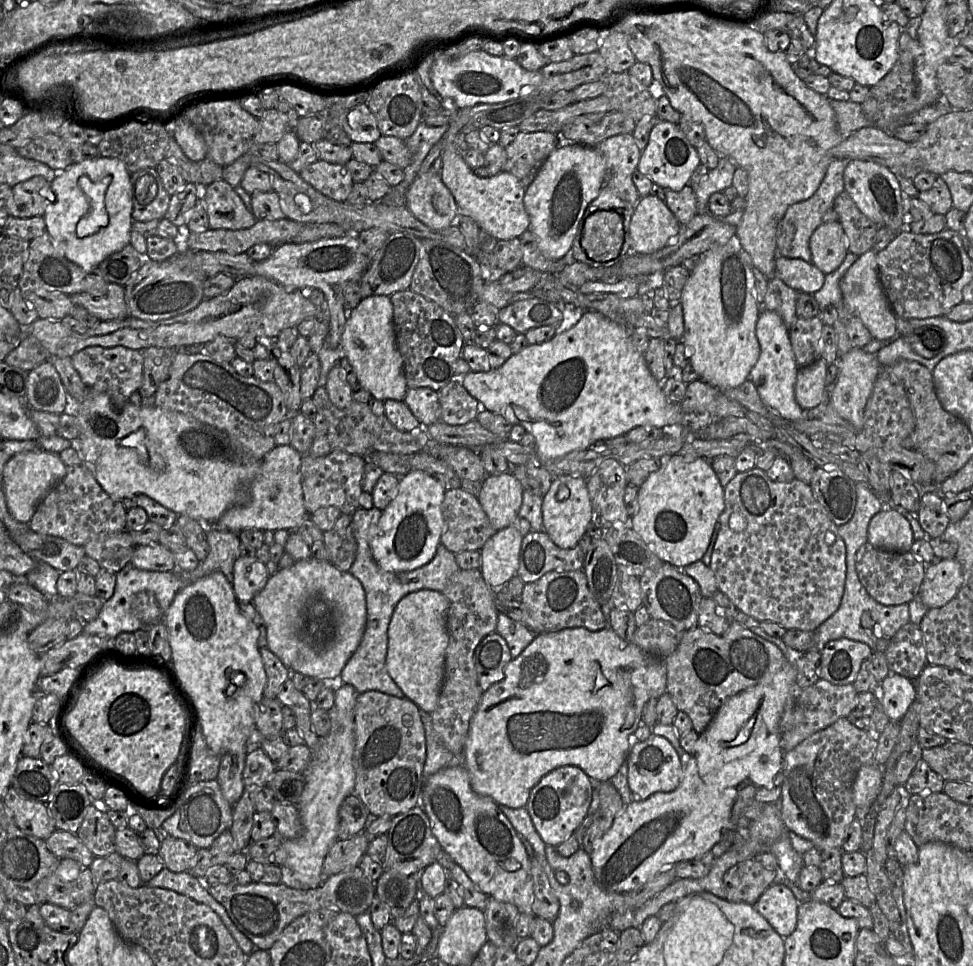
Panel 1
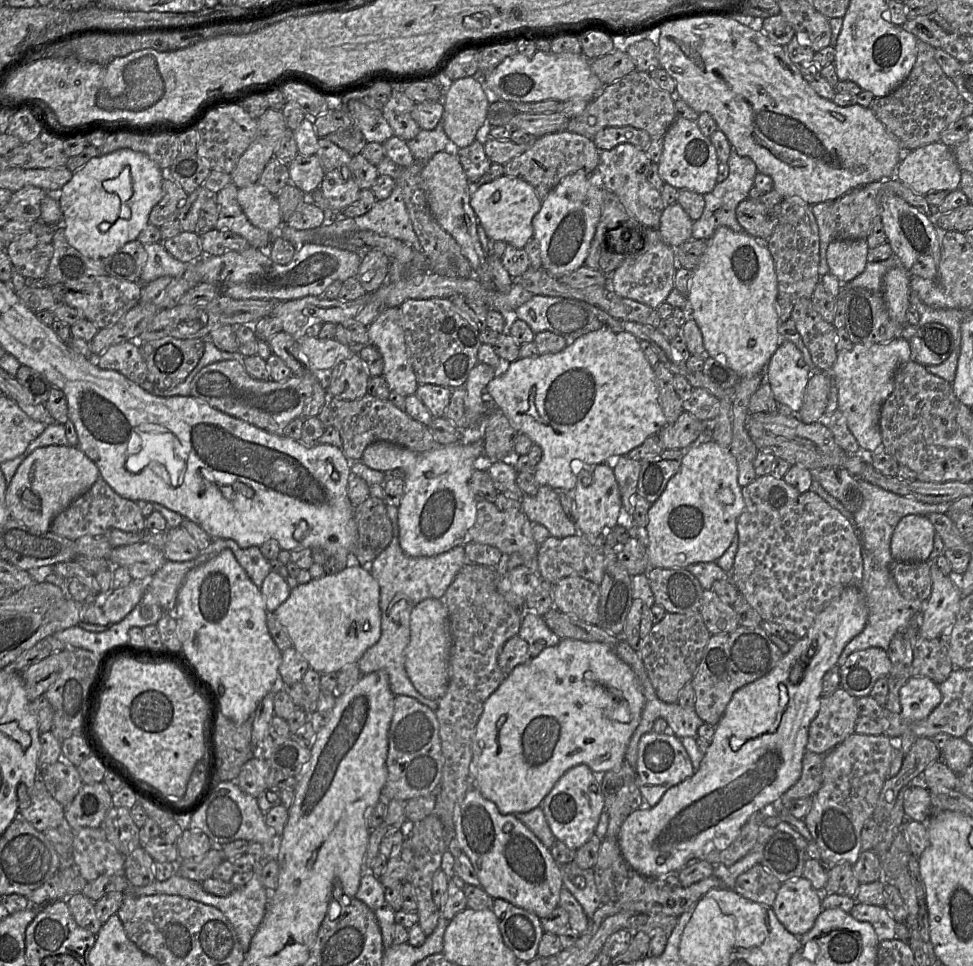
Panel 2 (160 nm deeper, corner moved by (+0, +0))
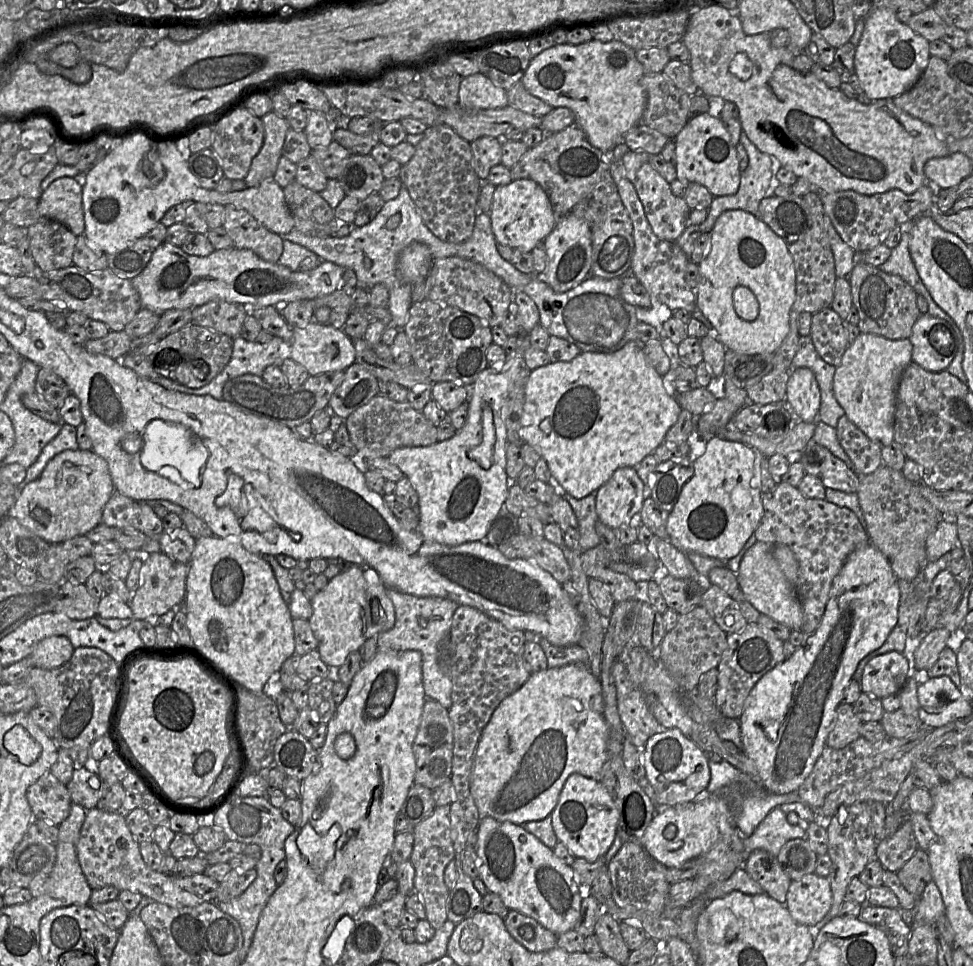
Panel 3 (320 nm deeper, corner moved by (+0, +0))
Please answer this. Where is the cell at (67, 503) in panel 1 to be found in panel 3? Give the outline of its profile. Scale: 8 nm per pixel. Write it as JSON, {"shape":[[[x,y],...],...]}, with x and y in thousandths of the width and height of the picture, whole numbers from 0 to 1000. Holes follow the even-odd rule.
{"shape":[[[118,507],[109,521],[104,542],[118,547],[135,546],[154,557],[162,557],[168,551],[168,539],[149,520],[134,517]]]}

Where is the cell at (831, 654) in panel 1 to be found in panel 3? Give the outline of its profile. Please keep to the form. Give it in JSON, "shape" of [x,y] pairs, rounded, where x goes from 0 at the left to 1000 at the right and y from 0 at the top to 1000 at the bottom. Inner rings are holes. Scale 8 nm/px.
{"shape":[[[916,674],[899,679],[887,693],[883,705],[885,715],[904,725],[925,717],[934,697],[935,687],[927,676]]]}

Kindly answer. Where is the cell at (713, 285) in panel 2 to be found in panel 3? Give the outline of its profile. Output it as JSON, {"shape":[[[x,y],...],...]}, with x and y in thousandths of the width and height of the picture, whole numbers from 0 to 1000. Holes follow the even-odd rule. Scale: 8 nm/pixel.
{"shape":[[[748,217],[734,232],[729,258],[718,272],[718,283],[718,293],[714,300],[716,320],[733,336],[738,352],[746,361],[769,367],[797,365],[811,345],[812,322],[818,308],[818,283],[810,253],[777,223],[764,217]],[[760,296],[770,298],[780,313],[780,325],[774,332],[766,332],[755,323],[753,303]]]}

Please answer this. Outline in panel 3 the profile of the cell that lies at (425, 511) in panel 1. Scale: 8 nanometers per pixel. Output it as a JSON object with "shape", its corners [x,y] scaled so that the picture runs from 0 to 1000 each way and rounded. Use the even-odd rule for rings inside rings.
{"shape":[[[534,345],[530,361],[524,365],[513,380],[502,380],[485,396],[485,411],[481,417],[480,433],[468,450],[441,462],[419,462],[404,466],[399,476],[417,493],[430,511],[430,550],[441,560],[460,565],[478,561],[496,560],[507,540],[515,533],[522,513],[522,493],[520,490],[521,445],[515,432],[515,423],[520,415],[531,387],[539,379],[539,365],[545,359],[542,346]]]}

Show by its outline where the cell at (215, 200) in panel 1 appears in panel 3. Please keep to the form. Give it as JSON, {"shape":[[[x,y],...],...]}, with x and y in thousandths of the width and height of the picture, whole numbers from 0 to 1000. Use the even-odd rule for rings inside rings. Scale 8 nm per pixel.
{"shape":[[[240,211],[230,213],[230,229],[228,233],[239,249],[240,257],[257,258],[265,266],[277,270],[286,271],[291,261],[291,251],[289,243],[282,241],[269,233],[253,217]]]}

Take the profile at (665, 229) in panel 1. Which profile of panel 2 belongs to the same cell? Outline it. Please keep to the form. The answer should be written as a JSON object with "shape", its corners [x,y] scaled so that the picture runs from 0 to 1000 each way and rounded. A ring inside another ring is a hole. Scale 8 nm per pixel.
{"shape":[[[697,210],[686,212],[675,236],[681,249],[696,258],[705,249],[711,247],[712,228]]]}

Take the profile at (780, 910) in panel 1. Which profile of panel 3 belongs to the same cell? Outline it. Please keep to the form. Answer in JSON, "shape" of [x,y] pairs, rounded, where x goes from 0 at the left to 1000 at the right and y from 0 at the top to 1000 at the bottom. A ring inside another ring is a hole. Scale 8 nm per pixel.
{"shape":[[[835,904],[813,913],[807,938],[818,954],[835,960],[847,951],[855,934],[856,927],[851,909]]]}

